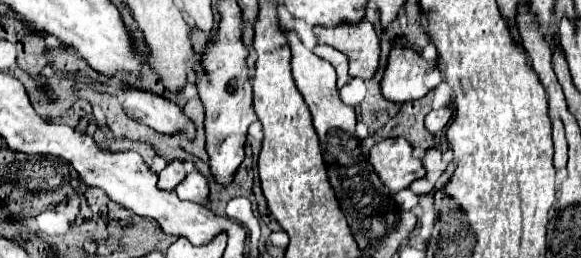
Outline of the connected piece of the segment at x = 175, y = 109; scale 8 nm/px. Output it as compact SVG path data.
M126 87L122 109L130 119L148 125L156 131L162 133L186 131L190 137L194 137L194 123L182 113L182 109L176 103L152 91Z

